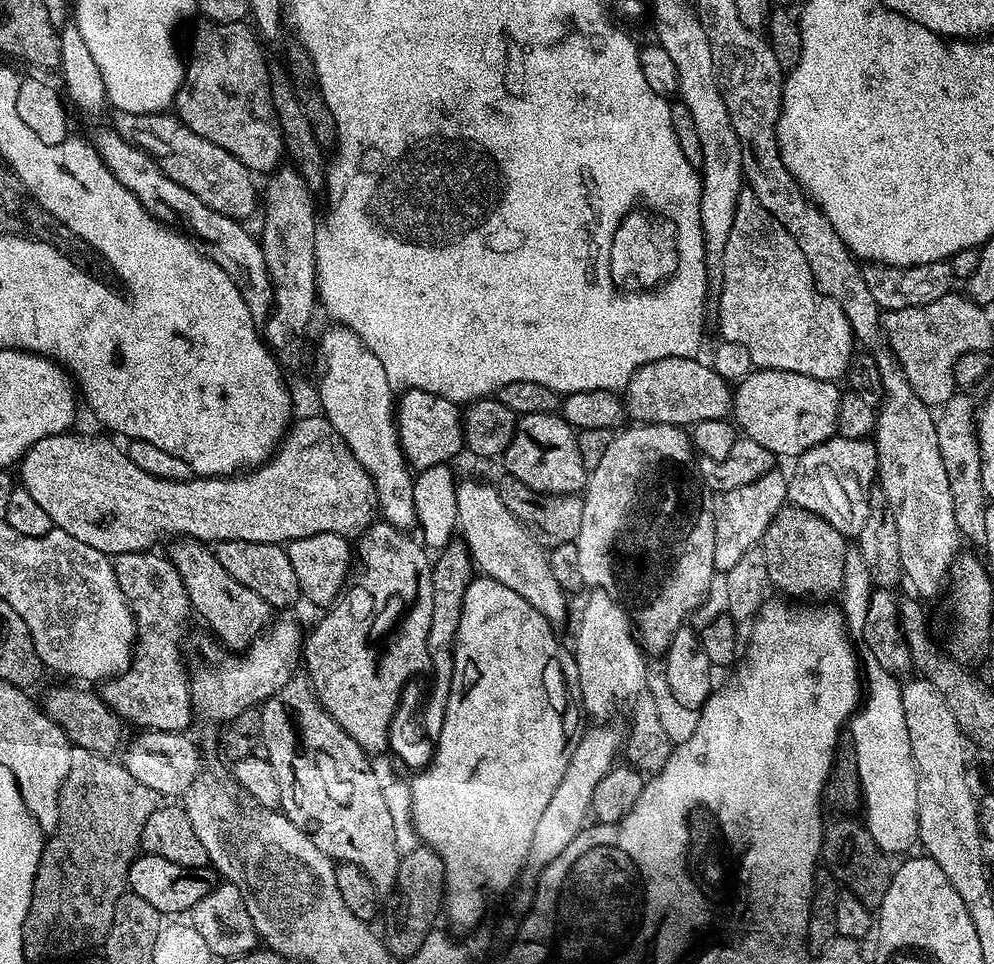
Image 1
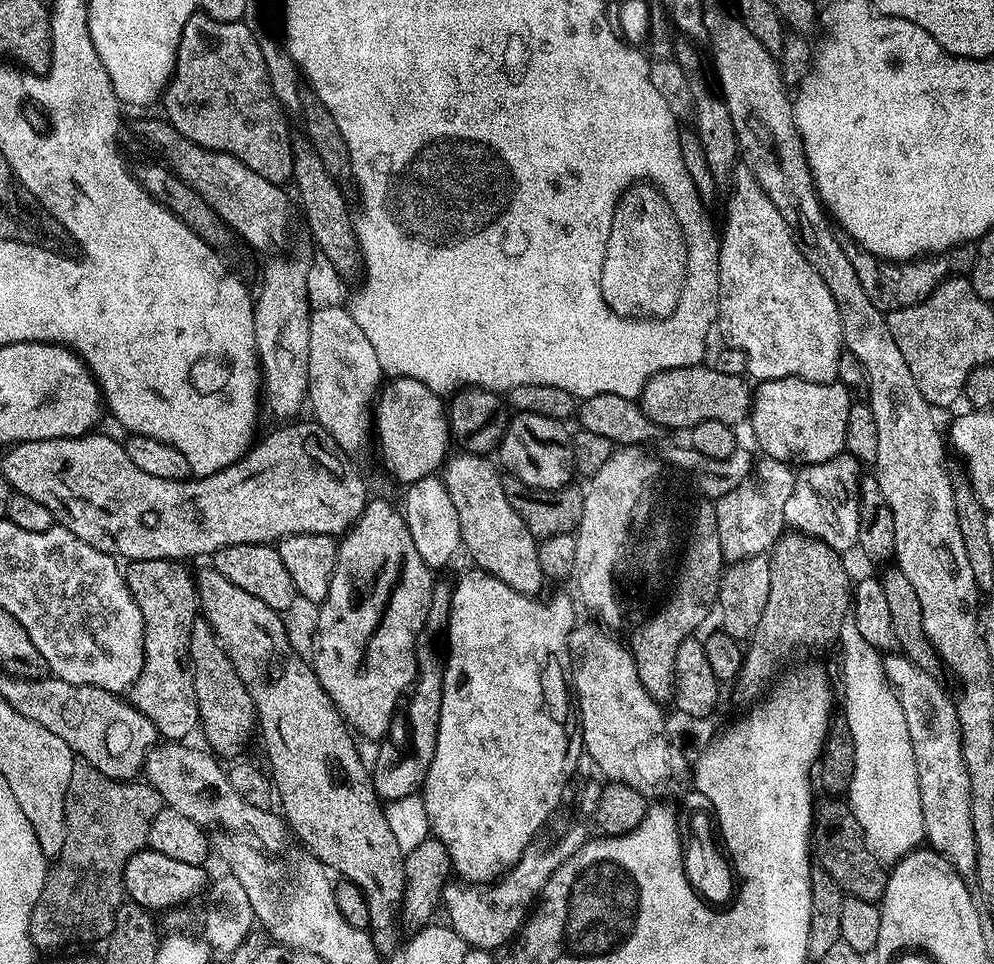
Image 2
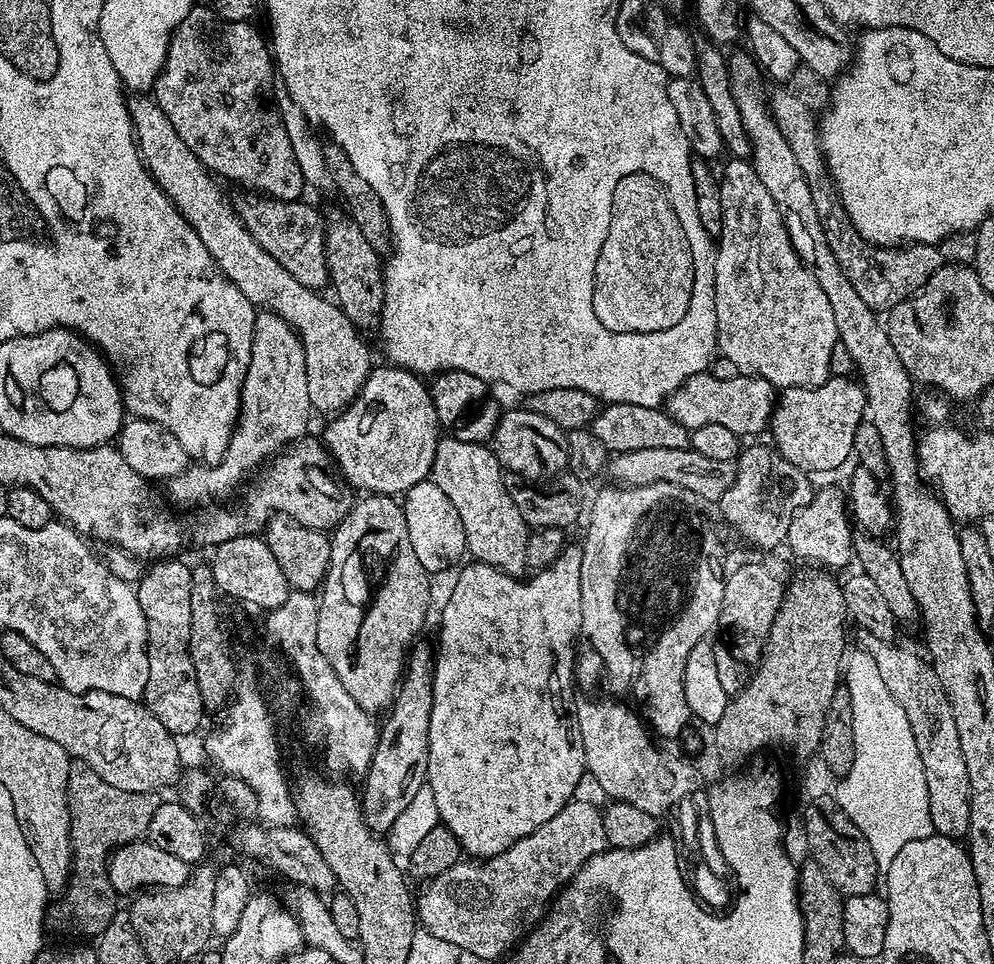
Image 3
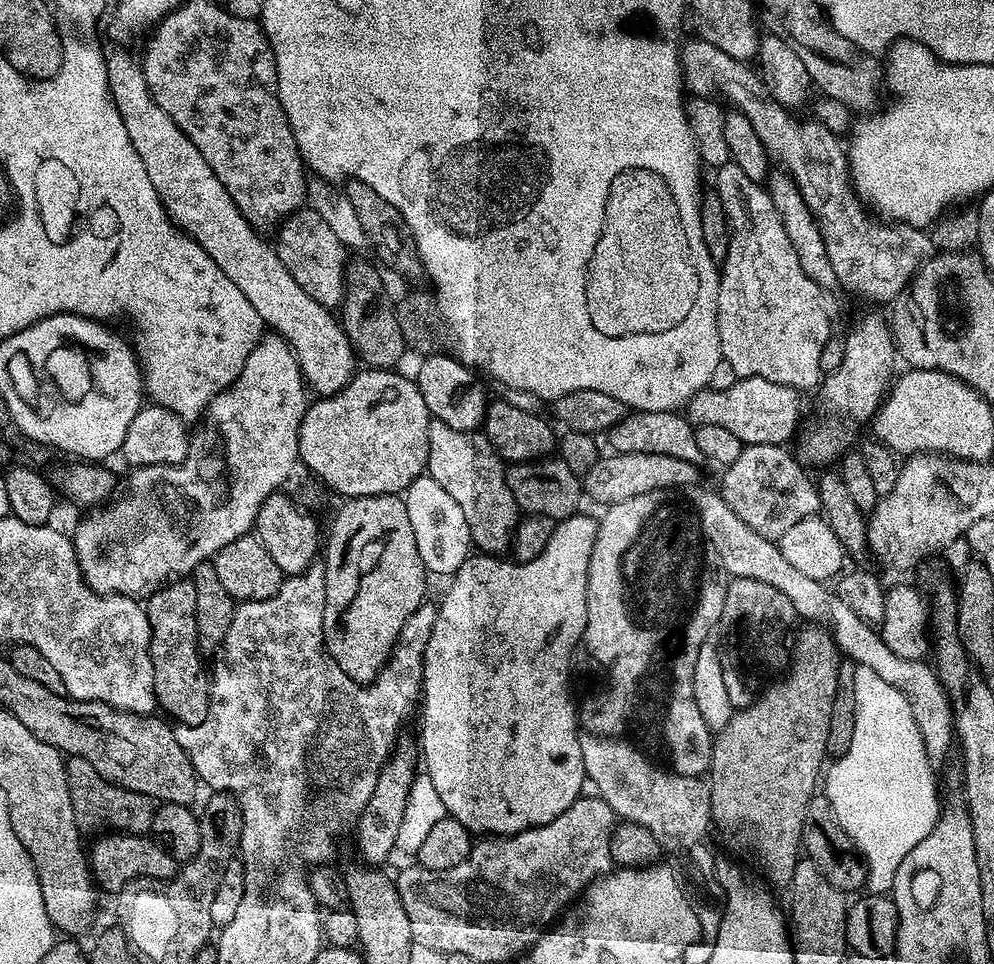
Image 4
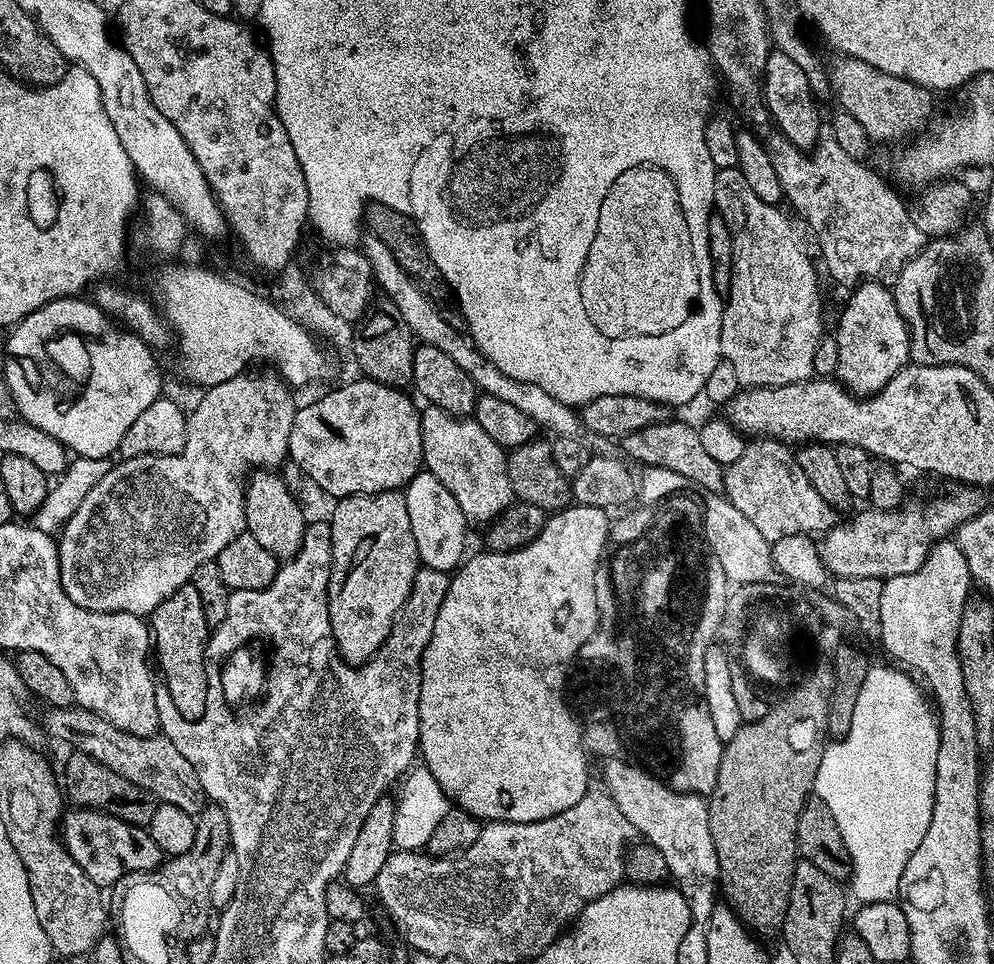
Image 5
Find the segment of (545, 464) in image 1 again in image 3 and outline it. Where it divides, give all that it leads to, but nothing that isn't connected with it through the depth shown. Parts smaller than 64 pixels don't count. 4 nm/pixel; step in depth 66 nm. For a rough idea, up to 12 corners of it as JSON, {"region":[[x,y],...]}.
{"region":[[523,406],[490,447],[505,472],[544,482],[568,466],[568,433]]}

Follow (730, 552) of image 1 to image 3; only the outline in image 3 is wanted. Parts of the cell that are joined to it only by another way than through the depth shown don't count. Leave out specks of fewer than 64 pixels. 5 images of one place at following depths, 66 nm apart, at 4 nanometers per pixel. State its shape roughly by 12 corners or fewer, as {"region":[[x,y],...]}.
{"region":[[775,447],[741,451],[718,508],[756,548],[783,545],[814,498]]}

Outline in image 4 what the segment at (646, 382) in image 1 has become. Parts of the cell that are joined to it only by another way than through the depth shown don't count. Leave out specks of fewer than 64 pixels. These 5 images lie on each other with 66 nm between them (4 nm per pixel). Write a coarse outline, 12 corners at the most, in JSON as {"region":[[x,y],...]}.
{"region":[[742,376],[686,405],[693,425],[745,444],[787,445],[800,424],[797,389]]}

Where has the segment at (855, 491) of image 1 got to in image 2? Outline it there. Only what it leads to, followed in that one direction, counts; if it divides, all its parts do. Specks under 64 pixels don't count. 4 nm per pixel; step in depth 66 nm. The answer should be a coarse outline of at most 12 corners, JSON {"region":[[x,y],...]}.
{"region":[[835,456],[796,472],[786,502],[795,531],[837,550],[858,541],[860,501],[823,500],[820,472],[848,492],[862,469]]}

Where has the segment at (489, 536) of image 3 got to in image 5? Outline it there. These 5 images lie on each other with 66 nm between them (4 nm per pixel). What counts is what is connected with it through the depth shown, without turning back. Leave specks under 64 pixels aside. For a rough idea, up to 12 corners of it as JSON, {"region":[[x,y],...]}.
{"region":[[421,411],[423,467],[469,525],[514,503],[505,449],[475,418]]}

